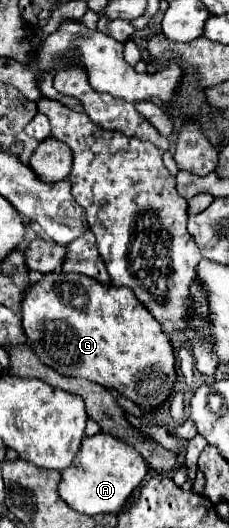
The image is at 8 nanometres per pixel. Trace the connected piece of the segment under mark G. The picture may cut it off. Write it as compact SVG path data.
M65 271L45 273L41 281L29 285L25 291L21 303L21 321L31 349L37 353L43 365L53 367L61 375L85 377L103 387L113 387L143 409L161 405L173 391L175 357L169 337L163 333L153 315L137 301L129 287L101 285L91 277Z

